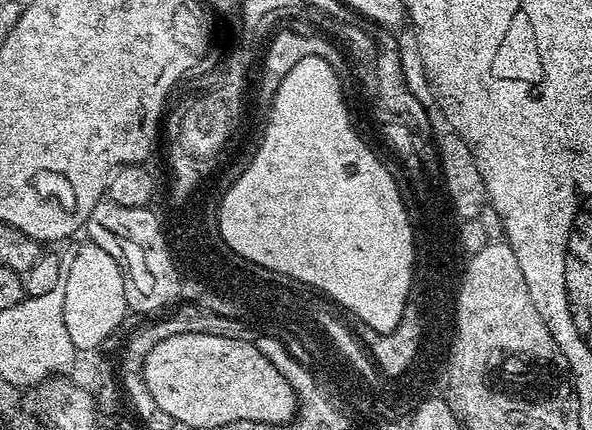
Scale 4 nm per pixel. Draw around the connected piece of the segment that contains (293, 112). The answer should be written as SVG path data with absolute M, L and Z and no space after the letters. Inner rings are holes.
M319 57L300 59L300 63L296 63L296 67L288 71L288 75L284 75L277 93L272 98L274 106L270 109L270 122L267 123L266 129L264 128L246 169L234 182L225 186L223 193L226 194L221 195L218 202L218 229L228 247L239 256L254 257L261 265L274 265L275 271L284 271L301 281L314 281L314 285L321 289L330 289L330 294L337 297L339 306L343 310L347 309L351 318L362 321L377 333L391 333L404 315L406 300L410 297L410 284L414 281L414 229L407 213L407 202L402 202L402 193L398 190L393 175L386 170L385 163L358 138L358 133L350 122L346 102L348 101L343 94L340 79L328 61Z

